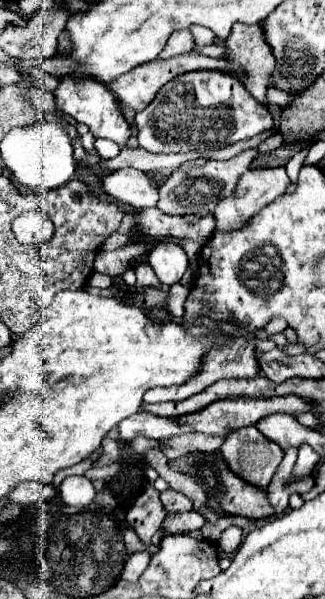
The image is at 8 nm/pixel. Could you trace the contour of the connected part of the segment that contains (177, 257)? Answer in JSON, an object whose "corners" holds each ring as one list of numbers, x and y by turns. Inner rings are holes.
{"corners":[[161,241,151,249,147,263,163,285,175,285,177,281,181,281,189,259,175,241]]}

